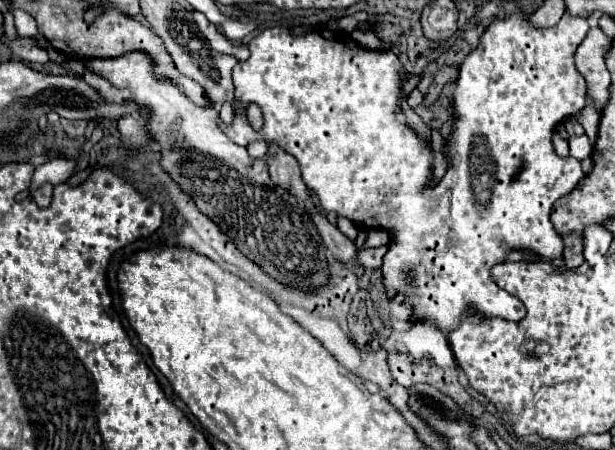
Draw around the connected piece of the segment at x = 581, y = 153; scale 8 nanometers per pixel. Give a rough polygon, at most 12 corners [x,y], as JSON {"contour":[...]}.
{"contour":[[587,136],[569,138],[569,154],[577,160],[593,152]]}

